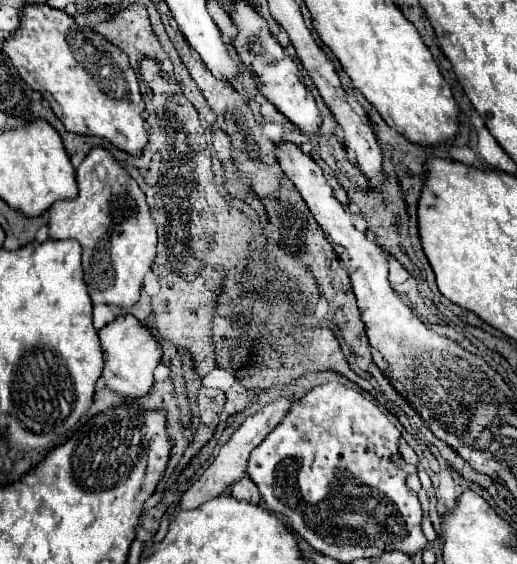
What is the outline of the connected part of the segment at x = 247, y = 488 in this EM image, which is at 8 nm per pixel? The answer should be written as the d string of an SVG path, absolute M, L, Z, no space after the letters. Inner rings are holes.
M244 477L244 479L236 481L232 485L232 495L236 499L244 499L244 501L250 501L250 503L260 503L258 487L256 487L256 483L250 477Z

